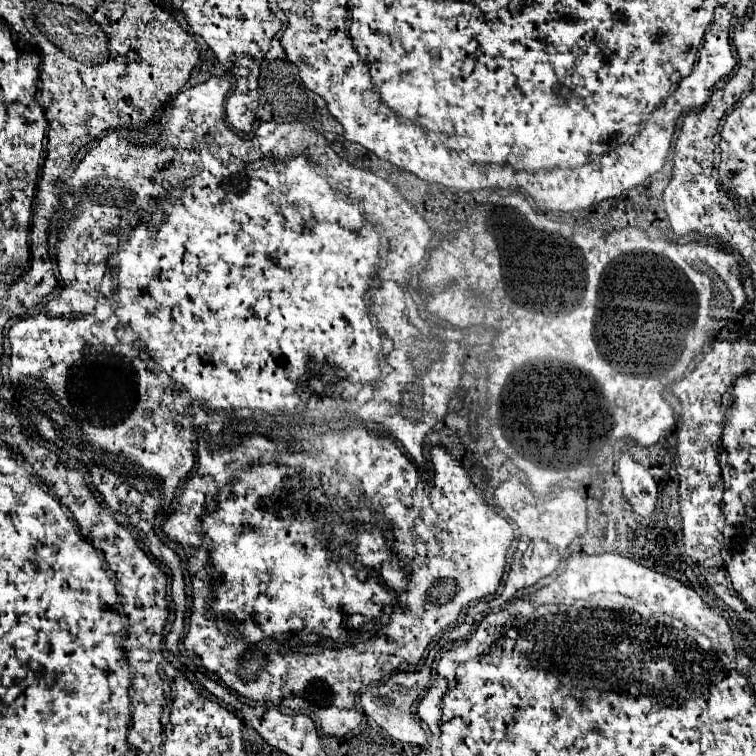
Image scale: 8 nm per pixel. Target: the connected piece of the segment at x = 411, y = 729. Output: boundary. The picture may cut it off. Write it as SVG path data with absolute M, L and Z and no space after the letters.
M426 662L418 670L406 670L406 672L394 674L384 684L366 688L366 692L360 696L360 704L364 708L365 715L372 718L382 730L386 730L398 742L420 744L420 746L426 744L426 732L418 724L418 720L414 718L416 714L412 712L412 706L428 690L430 678L432 678L432 666Z

